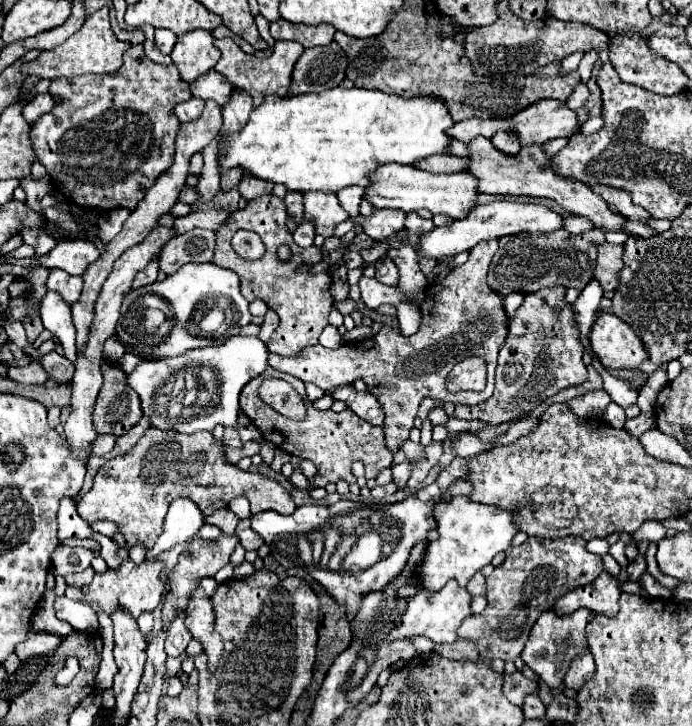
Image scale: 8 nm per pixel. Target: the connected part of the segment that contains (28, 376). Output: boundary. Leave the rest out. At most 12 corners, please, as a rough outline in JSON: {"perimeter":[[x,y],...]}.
{"perimeter":[[39,363],[13,365],[7,377],[23,385],[41,385],[49,379]]}

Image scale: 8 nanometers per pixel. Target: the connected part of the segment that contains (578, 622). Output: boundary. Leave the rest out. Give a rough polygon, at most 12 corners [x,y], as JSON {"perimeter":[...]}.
{"perimeter":[[543,611],[521,659],[559,687],[593,613]]}

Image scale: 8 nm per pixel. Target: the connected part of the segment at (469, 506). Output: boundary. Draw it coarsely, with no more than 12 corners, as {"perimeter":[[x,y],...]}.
{"perimeter":[[455,497],[435,509],[421,585],[465,587],[519,533],[513,511]]}

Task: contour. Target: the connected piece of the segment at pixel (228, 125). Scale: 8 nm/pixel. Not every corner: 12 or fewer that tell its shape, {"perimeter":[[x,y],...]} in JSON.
{"perimeter":[[245,91],[223,107],[221,131],[239,131],[253,111]]}

